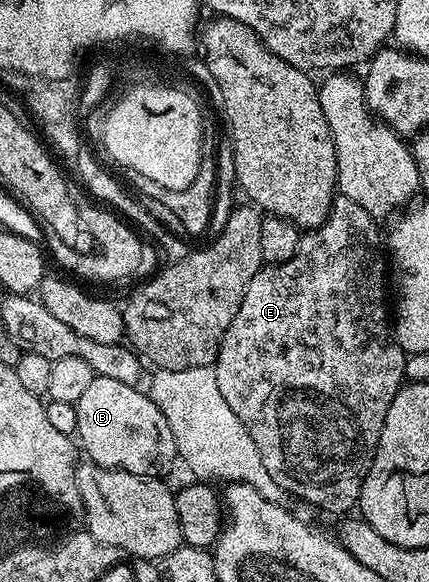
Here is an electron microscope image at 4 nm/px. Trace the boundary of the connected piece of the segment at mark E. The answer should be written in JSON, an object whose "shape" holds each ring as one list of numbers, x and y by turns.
{"shape":[[340,194,334,195,327,219,320,227,302,235,291,259,281,264,263,266,255,278,251,278,247,294,243,294,240,302,239,314,235,314,235,318,231,318,231,326,227,326,215,365,219,391,223,393,223,398,227,398,227,406,235,410,235,418,239,418,247,434,251,434,251,442,255,442,255,450,259,450,259,458,271,480,285,488,288,495,295,495,323,510,334,510,337,514,343,514,352,507,354,509,360,503,362,482,367,478,367,470,373,461,387,410,391,410,391,402,405,380,407,353,393,337,389,301,385,298,387,260,382,249,381,252,379,250,377,228,379,226,373,216,367,214,367,210,357,202]]}

